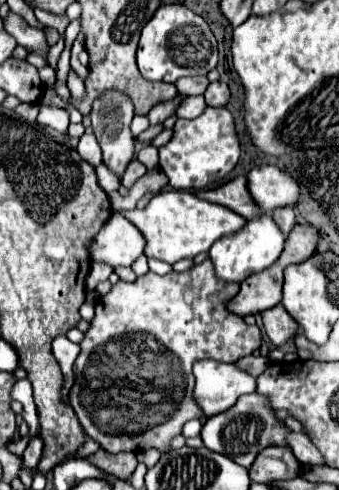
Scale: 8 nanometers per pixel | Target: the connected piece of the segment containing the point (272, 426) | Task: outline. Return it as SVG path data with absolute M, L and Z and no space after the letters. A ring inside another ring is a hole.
M252 393L242 395L232 409L208 417L200 437L210 451L218 451L248 469L262 449L270 445L286 445L286 427L282 421L274 419L274 411L268 407L268 401L258 393Z

